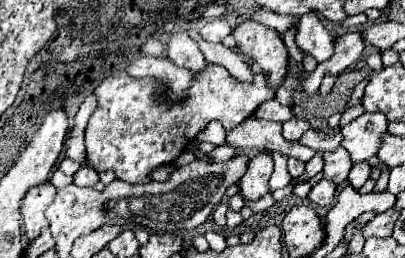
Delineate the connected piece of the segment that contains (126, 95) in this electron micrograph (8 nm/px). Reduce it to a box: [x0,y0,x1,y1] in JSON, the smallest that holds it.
[85,21,287,183]

